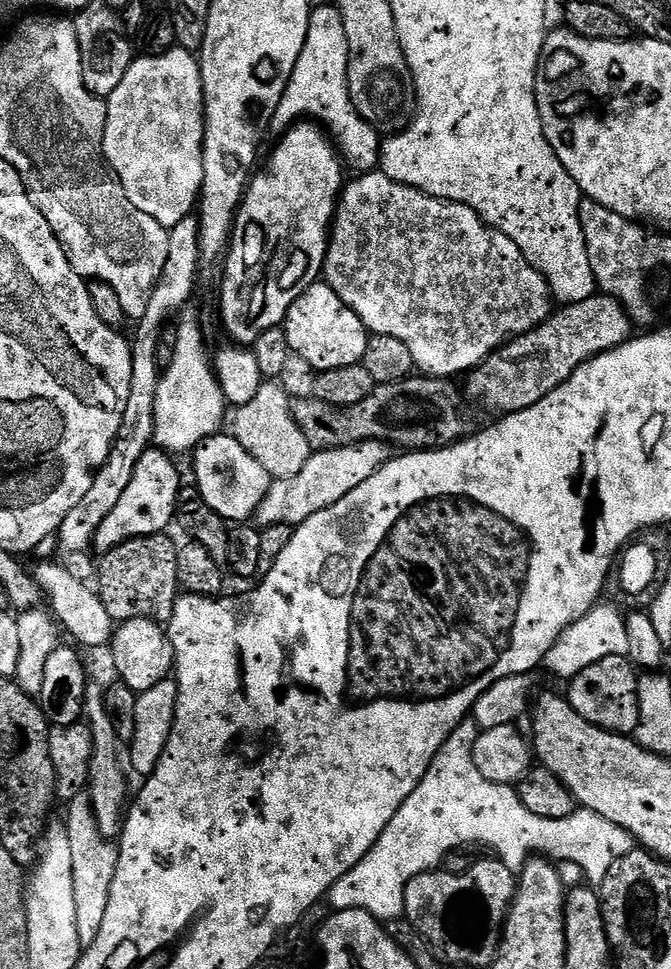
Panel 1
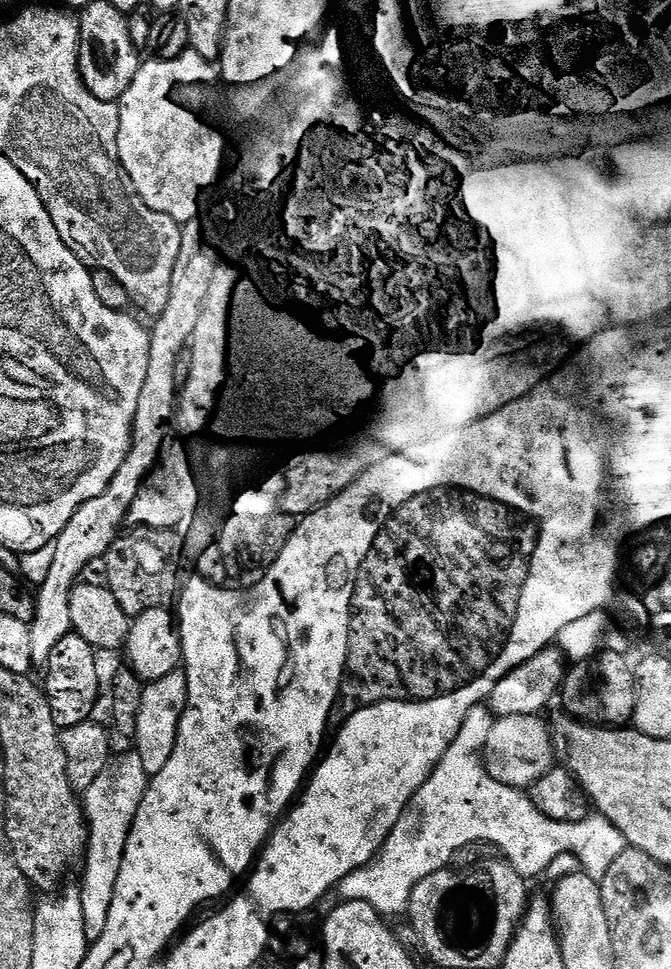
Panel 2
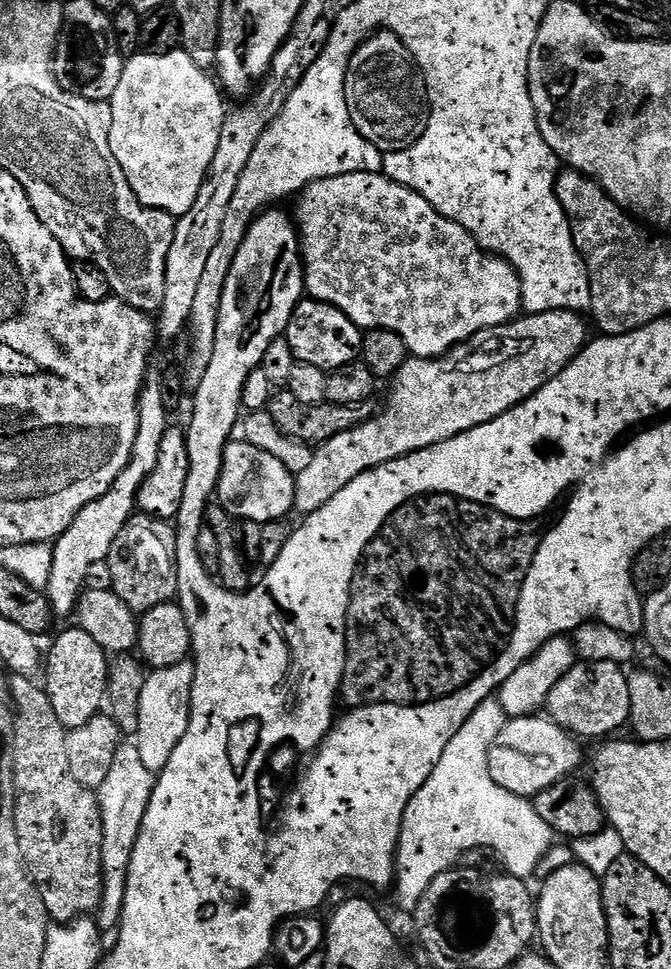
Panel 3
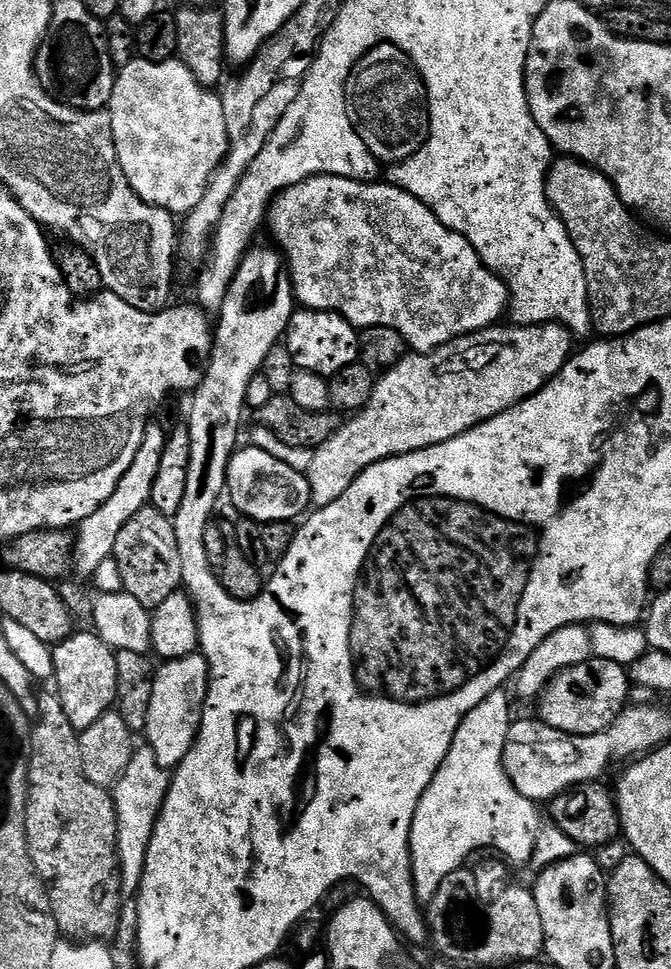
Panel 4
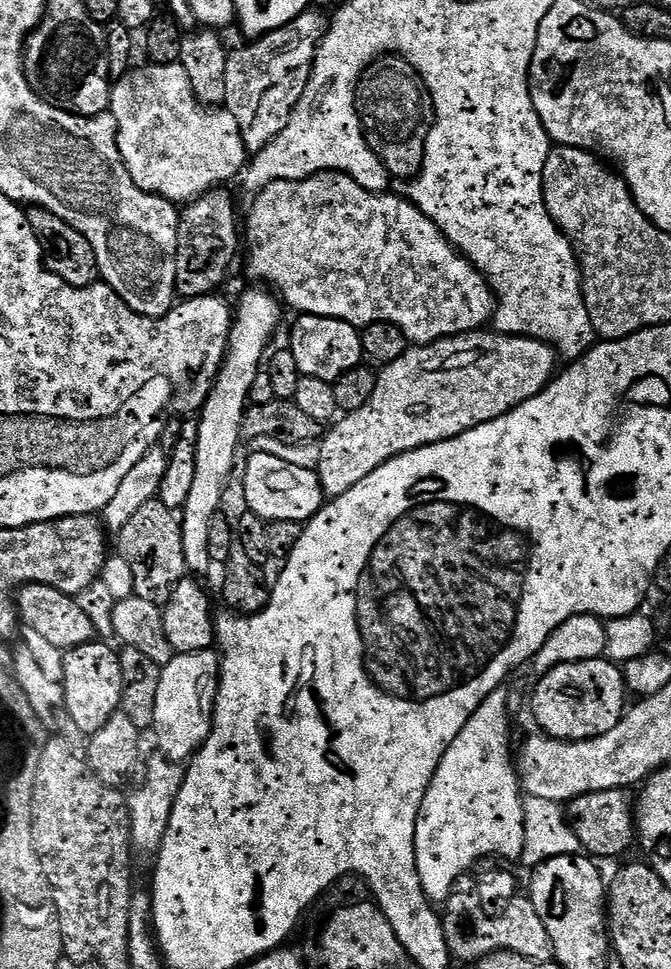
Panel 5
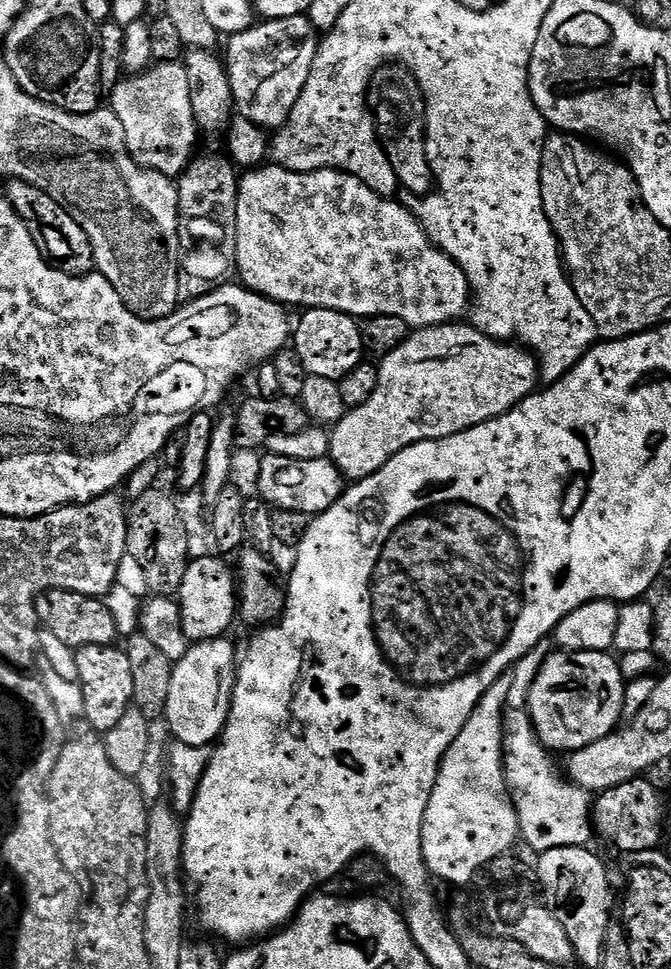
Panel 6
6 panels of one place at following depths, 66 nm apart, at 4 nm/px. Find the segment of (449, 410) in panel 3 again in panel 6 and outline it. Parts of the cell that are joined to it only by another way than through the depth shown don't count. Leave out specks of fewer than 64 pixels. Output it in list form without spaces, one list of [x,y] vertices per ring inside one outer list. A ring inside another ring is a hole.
[[[468,322],[439,324],[409,331],[399,346],[379,361],[378,390],[370,402],[350,408],[331,429],[330,459],[345,481],[365,480],[394,454],[427,440],[441,440],[479,424],[496,420],[537,391],[540,365],[533,353],[512,342],[492,340]]]

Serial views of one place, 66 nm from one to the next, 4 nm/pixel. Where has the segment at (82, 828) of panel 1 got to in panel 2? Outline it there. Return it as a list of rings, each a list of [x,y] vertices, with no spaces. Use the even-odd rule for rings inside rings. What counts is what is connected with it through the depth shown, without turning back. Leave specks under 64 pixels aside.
[[[135,754],[124,756],[120,761],[109,763],[98,778],[94,778],[92,785],[82,792],[82,807],[84,809],[84,819],[88,822],[88,846],[86,857],[82,862],[84,868],[84,881],[80,884],[78,895],[82,902],[82,918],[84,919],[84,929],[89,942],[102,938],[102,930],[106,930],[106,918],[110,918],[110,902],[114,902],[114,886],[118,886],[119,862],[124,858],[126,842],[134,822],[134,814],[138,814],[138,806],[148,789],[150,777],[146,769],[142,766],[140,757]]]

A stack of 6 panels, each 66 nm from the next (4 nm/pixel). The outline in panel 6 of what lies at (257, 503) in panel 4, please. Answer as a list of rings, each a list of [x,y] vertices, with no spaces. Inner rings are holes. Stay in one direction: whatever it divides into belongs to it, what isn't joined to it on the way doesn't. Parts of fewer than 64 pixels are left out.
[[[265,455],[260,464],[260,473],[256,476],[256,484],[260,487],[259,499],[273,509],[294,510],[304,512],[309,518],[330,510],[334,502],[344,493],[346,481],[340,475],[331,459],[316,461],[298,461],[290,457]]]

